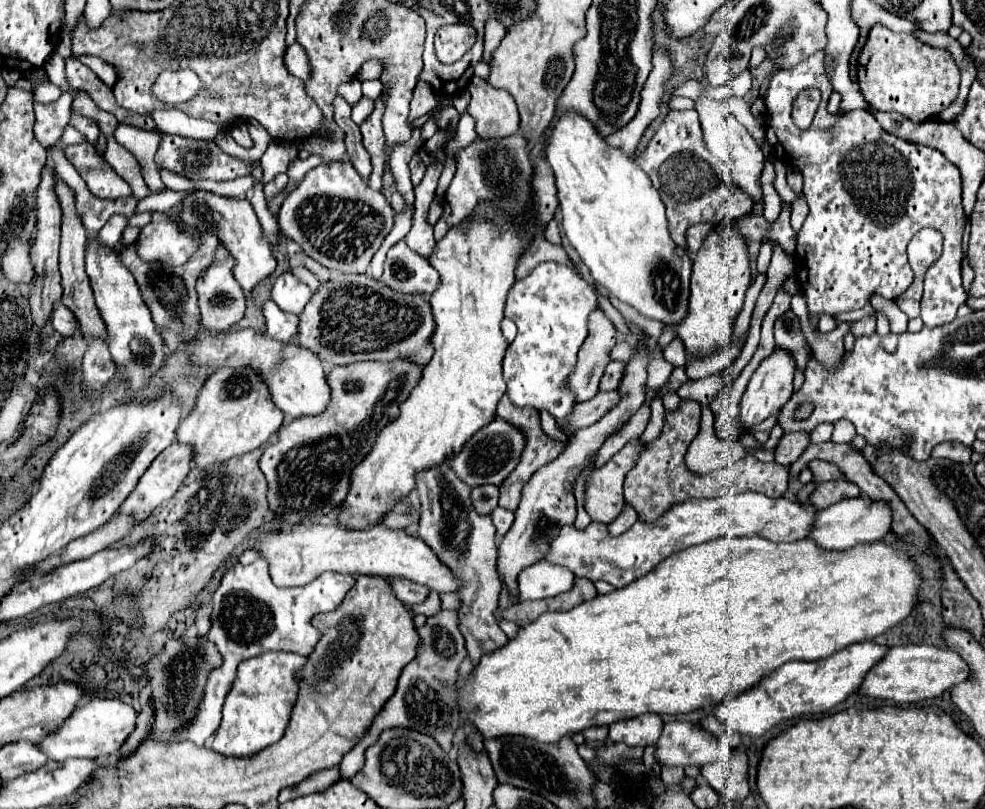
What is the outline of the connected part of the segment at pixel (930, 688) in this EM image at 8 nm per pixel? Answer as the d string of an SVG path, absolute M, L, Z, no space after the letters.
M908 644L890 648L882 660L870 668L858 686L858 696L870 696L880 700L892 700L896 704L914 704L928 698L940 696L944 690L950 690L952 684L960 684L968 676L968 664L948 648L936 648L926 644Z

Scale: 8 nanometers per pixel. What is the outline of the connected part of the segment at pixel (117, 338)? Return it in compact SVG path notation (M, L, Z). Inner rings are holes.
M92 236L86 248L86 274L90 276L90 286L94 290L98 310L102 312L106 330L110 332L108 346L114 362L124 364L124 370L128 372L128 384L134 390L148 386L150 376L162 368L166 356L162 352L162 336L152 322L150 310L140 296L132 272L126 270L114 248L98 242L96 236Z

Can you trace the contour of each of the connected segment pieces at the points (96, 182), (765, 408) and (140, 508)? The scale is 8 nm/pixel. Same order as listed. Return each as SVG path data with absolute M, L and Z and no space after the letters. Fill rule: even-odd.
M84 142L78 146L68 146L66 158L74 164L94 196L110 200L130 196L130 186L114 172L114 168L102 156L96 154L92 144L88 146L88 142Z
M776 348L766 360L762 360L762 364L754 372L754 376L748 382L748 388L746 388L746 392L740 400L736 438L744 436L744 434L750 434L754 424L758 424L758 422L766 420L768 416L780 412L780 408L786 404L786 400L790 400L790 396L794 392L792 376L794 376L794 358L784 348Z
M174 442L170 448L166 448L166 452L158 454L158 460L154 460L154 464L150 464L150 468L146 470L146 476L138 480L138 486L134 488L134 492L130 492L130 496L118 508L118 514L130 514L136 520L136 524L144 522L164 500L170 500L174 496L174 492L180 488L186 474L190 472L190 466L192 466L190 448Z

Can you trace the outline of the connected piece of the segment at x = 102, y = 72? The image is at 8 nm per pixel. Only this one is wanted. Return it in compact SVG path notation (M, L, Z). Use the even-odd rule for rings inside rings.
M80 56L78 60L82 60L102 82L106 82L110 88L116 84L116 80L118 80L118 72L114 70L114 66L112 64L108 64L108 62L102 62L100 58L94 58L94 56Z

